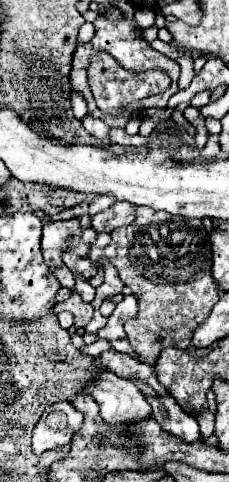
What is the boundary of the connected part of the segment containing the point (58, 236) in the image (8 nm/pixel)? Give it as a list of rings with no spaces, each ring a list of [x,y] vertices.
[[[76,218],[64,222],[50,222],[44,226],[44,234],[42,234],[44,262],[52,268],[62,288],[70,288],[70,290],[74,288],[74,276],[62,262],[62,252],[70,250],[82,258],[89,257],[91,244],[80,240],[80,234],[82,228]]]

